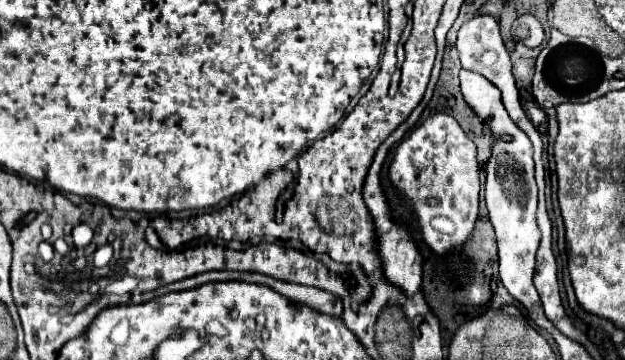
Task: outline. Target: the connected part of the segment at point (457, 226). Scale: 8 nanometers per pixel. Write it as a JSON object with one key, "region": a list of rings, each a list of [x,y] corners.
{"region":[[[434,113],[418,125],[394,151],[390,181],[406,195],[410,207],[414,207],[422,239],[436,255],[462,247],[478,219],[480,181],[476,145],[466,137],[454,117]]]}

